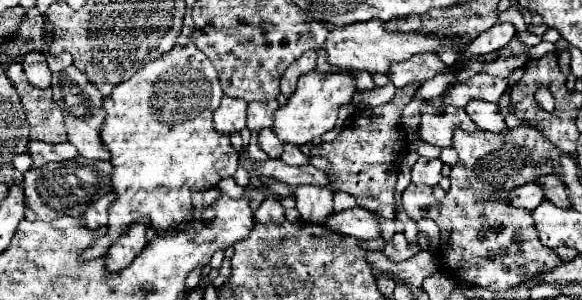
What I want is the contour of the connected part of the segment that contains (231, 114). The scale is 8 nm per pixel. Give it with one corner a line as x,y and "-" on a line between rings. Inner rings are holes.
224,96
220,108
214,112
214,128
224,134
234,134
246,128
246,102

